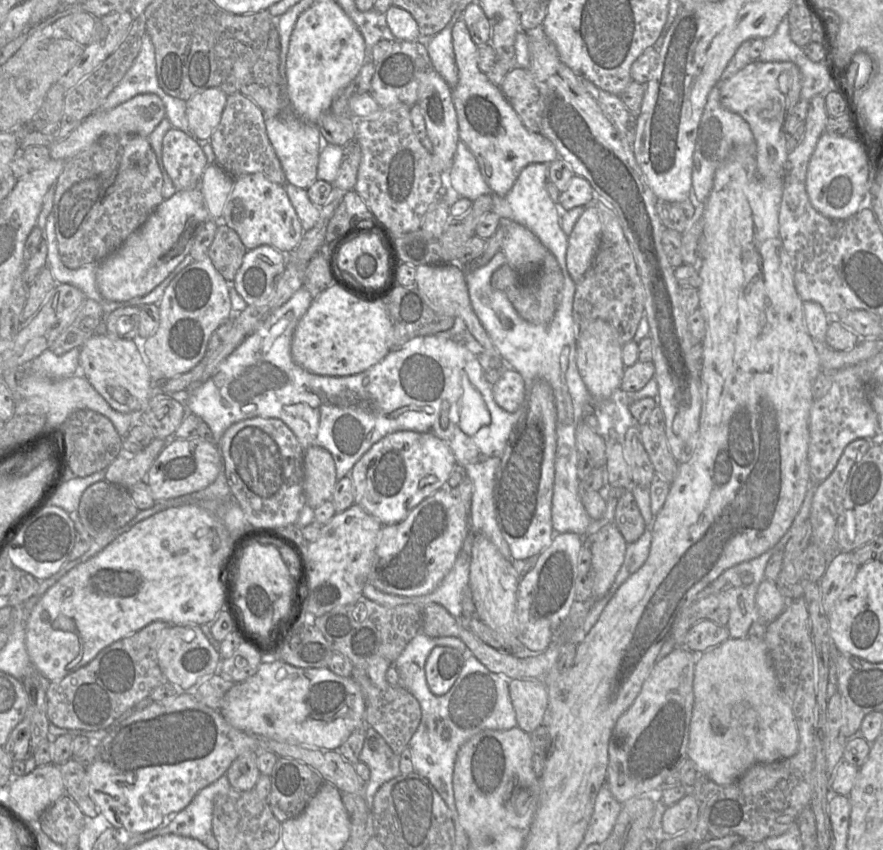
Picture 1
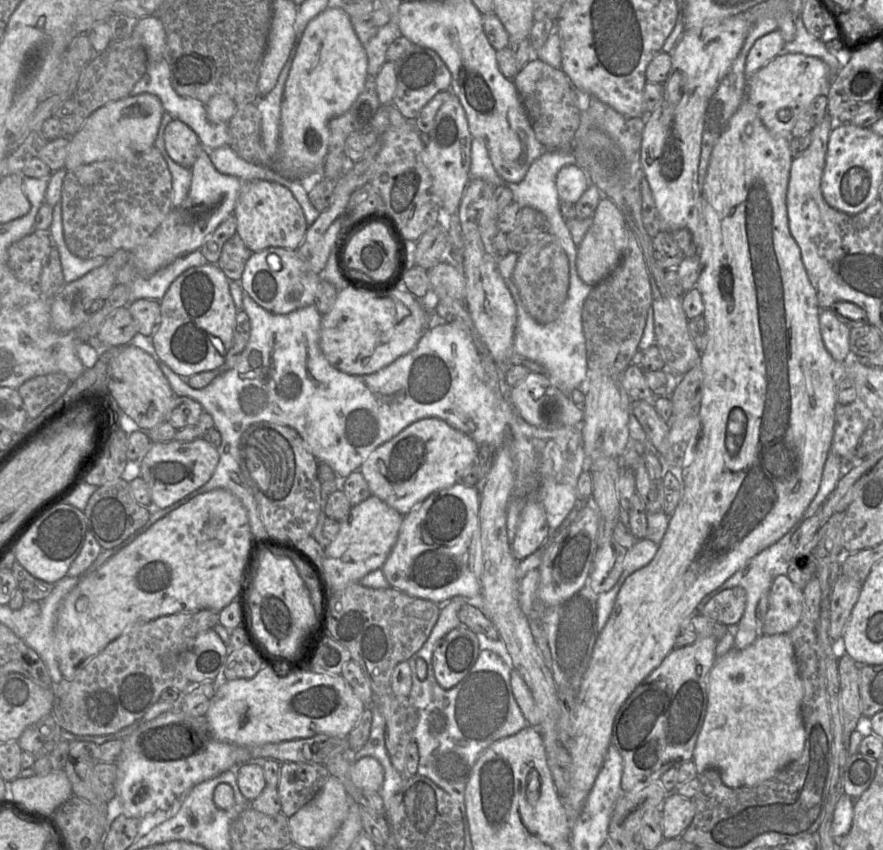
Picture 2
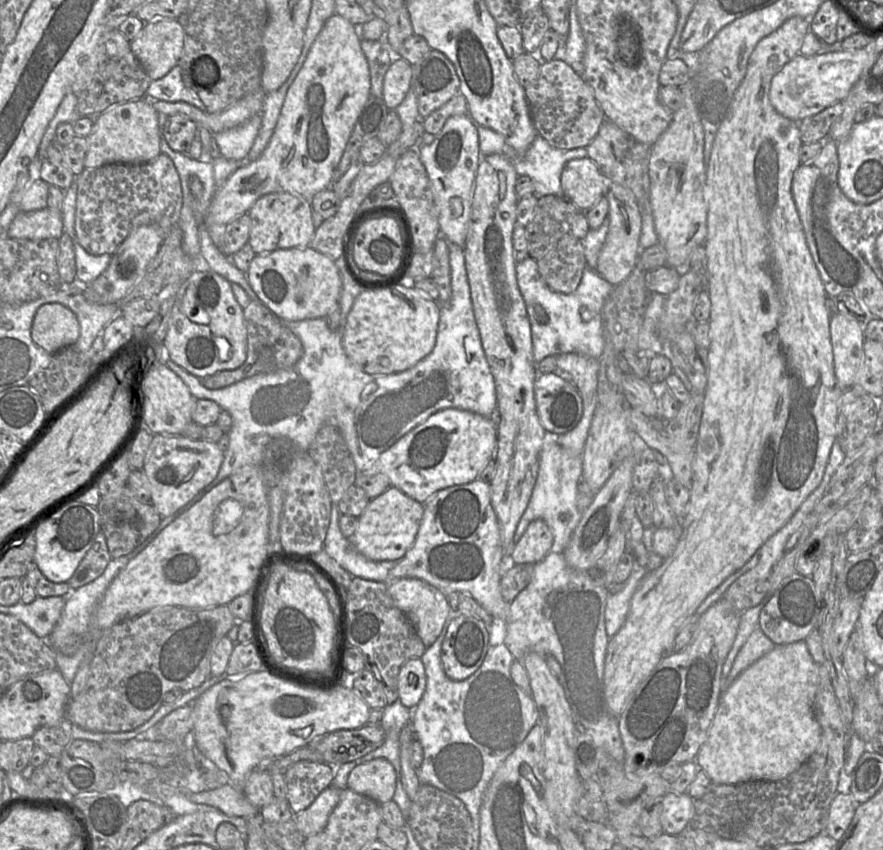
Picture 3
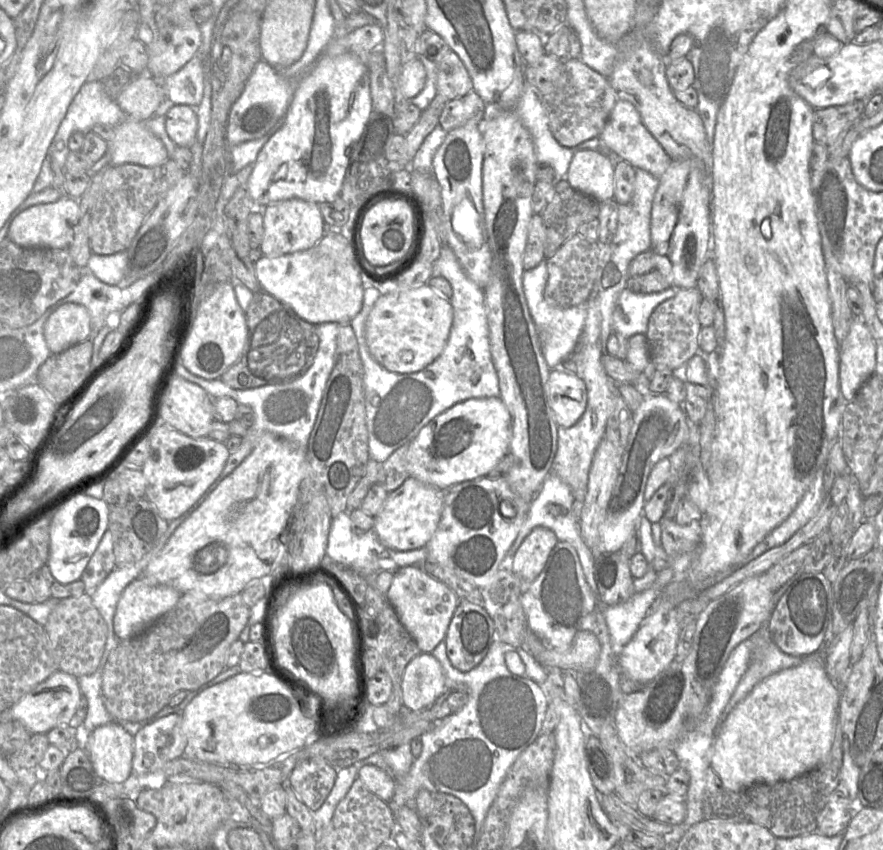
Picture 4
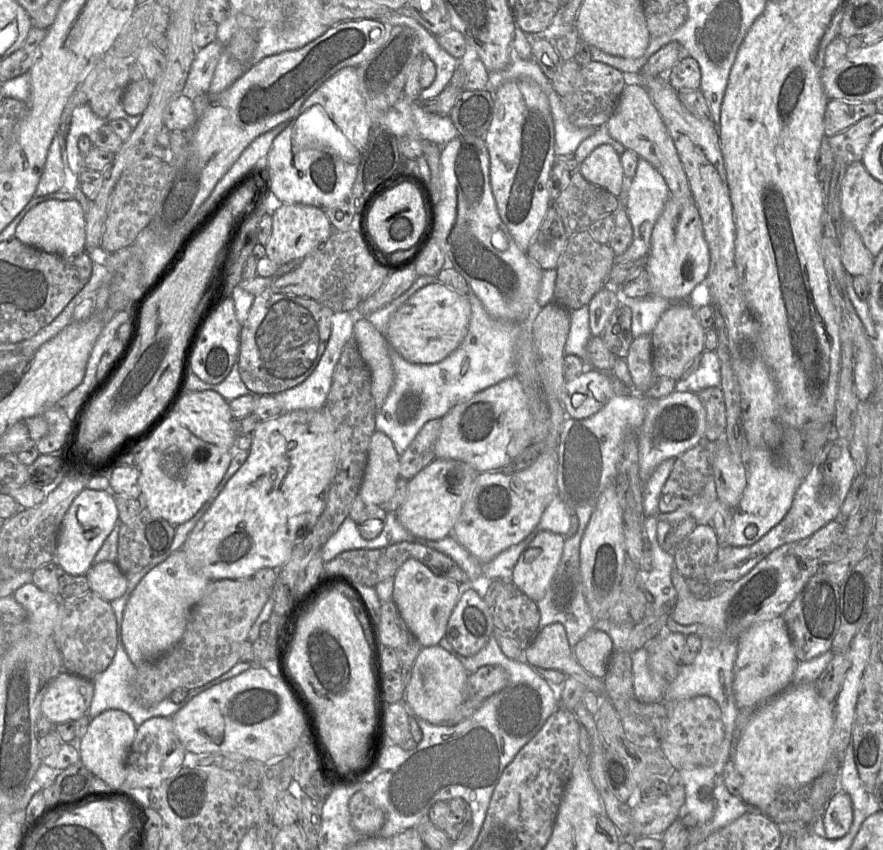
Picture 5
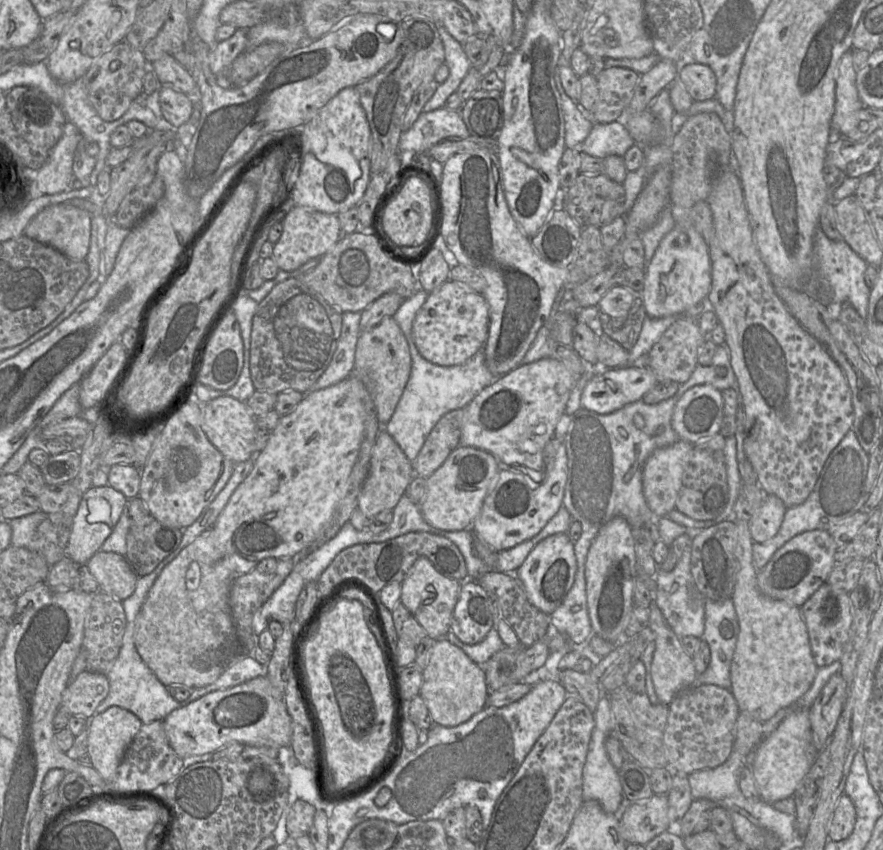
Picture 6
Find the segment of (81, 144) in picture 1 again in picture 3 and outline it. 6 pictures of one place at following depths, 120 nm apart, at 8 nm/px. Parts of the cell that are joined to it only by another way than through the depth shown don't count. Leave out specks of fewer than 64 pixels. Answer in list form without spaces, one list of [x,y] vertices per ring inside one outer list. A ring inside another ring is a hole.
[[[141,98],[120,103],[97,115],[86,137],[84,169],[107,164],[141,164],[156,158],[161,153],[158,113],[150,102]]]

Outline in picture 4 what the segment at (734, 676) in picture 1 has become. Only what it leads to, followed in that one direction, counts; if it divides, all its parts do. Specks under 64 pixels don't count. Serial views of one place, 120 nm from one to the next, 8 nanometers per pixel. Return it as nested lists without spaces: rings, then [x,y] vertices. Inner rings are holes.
[[[816,652],[804,657],[804,660],[799,665],[773,673],[758,682],[750,693],[730,711],[719,726],[711,748],[709,763],[710,767],[720,777],[726,790],[735,792],[757,783],[773,784],[780,781],[792,780],[817,767],[829,755],[836,725],[838,723],[841,688],[838,688],[827,675],[824,668],[824,654],[818,654],[818,652]]]

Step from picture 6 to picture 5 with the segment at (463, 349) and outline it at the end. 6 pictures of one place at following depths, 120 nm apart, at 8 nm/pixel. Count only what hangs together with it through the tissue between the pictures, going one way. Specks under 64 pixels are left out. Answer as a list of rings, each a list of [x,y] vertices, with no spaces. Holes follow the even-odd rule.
[[[439,281],[428,284],[408,298],[391,318],[386,338],[391,349],[417,364],[442,361],[466,336],[471,316],[468,296],[460,295]]]

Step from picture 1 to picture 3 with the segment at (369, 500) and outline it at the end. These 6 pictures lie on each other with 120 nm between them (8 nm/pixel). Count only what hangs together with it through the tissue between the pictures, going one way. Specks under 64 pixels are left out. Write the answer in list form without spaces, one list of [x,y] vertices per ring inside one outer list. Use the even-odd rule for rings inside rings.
[[[447,408],[429,416],[384,451],[375,464],[376,473],[386,474],[391,486],[424,503],[439,490],[476,480],[489,461],[495,459],[496,447],[493,417]]]

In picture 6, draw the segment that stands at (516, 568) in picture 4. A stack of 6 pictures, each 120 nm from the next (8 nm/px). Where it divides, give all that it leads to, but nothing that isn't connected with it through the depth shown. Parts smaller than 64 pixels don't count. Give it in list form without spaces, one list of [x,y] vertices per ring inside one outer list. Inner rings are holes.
[[[557,533],[557,534],[550,535],[547,538],[540,541],[534,547],[534,549],[529,553],[529,555],[524,560],[522,565],[515,572],[505,572],[505,573],[513,573],[513,574],[515,574],[515,576],[517,577],[519,582],[521,583],[521,585],[522,585],[522,587],[523,587],[523,589],[524,589],[524,591],[526,593],[526,596],[527,596],[528,600],[530,601],[530,603],[533,604],[535,607],[537,607],[539,610],[541,610],[543,613],[545,613],[547,615],[550,615],[552,612],[554,612],[562,604],[565,597],[569,593],[570,589],[572,588],[572,586],[574,584],[576,572],[577,572],[577,561],[576,561],[576,557],[575,557],[575,553],[574,553],[574,542],[567,535],[567,533]]]

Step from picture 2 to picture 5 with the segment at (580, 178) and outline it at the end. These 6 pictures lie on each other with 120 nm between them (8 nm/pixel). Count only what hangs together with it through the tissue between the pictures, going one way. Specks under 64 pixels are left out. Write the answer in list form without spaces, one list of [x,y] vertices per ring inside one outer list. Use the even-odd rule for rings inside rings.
[[[600,145],[580,163],[578,172],[587,181],[620,197],[624,181],[620,157],[611,145]]]

